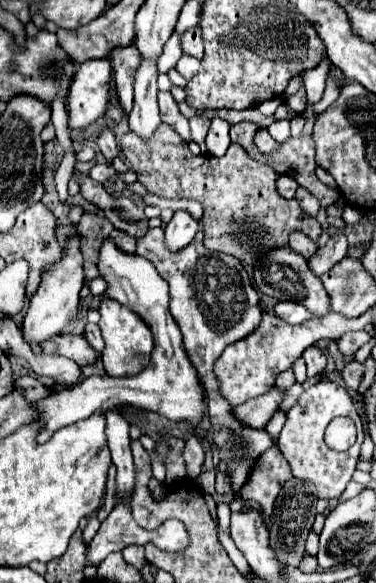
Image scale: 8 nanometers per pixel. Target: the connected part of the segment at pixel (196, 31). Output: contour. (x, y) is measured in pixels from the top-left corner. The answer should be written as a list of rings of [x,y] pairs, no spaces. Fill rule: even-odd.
[[[193,26],[187,32],[183,32],[181,48],[183,48],[183,54],[189,54],[197,60],[203,58],[203,40],[201,40],[201,28],[199,26]]]

